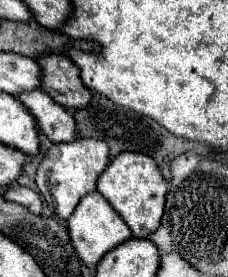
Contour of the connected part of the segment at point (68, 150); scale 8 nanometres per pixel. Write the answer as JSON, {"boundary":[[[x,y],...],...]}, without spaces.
{"boundary":[[[76,137],[70,143],[54,143],[46,153],[42,163],[38,165],[36,171],[36,185],[40,193],[44,195],[50,211],[60,217],[68,219],[78,205],[78,201],[86,195],[96,191],[96,181],[98,175],[104,171],[108,165],[108,145],[98,139],[88,139],[88,137]]]}

